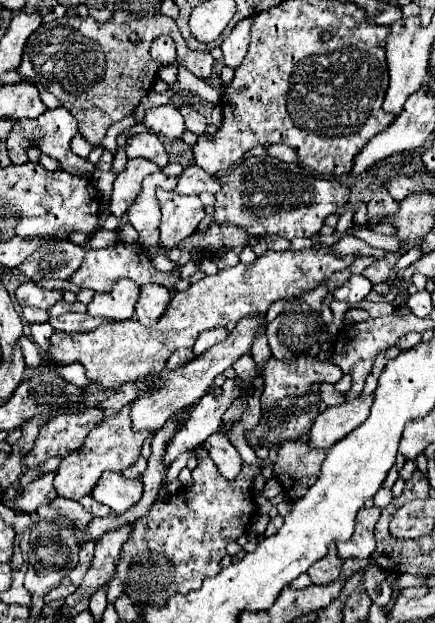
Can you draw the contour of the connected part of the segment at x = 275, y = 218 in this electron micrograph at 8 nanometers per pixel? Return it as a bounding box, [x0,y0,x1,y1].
[213,156,349,240]

